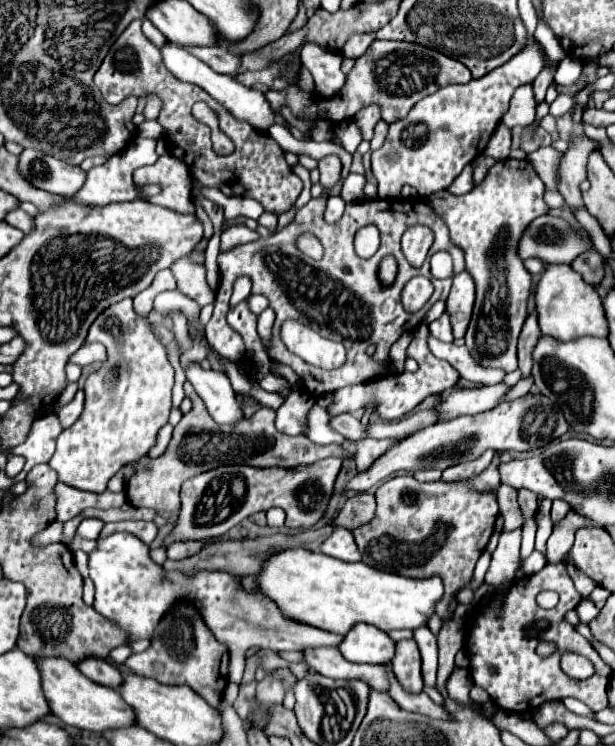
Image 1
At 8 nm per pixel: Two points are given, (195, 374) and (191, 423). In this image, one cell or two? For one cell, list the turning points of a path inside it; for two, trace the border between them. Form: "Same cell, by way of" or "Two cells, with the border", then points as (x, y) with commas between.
Two cells, with the border (187, 381), (192, 383), (194, 390), (204, 401), (208, 414), (214, 419), (214, 422), (222, 426), (233, 426), (245, 418)

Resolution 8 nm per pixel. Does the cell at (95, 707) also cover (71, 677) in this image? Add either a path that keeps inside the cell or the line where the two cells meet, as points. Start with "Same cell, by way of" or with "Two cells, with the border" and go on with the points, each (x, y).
Same cell, by way of (88, 705)

